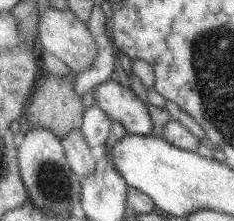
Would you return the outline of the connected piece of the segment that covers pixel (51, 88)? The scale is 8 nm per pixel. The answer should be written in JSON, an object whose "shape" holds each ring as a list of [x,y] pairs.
{"shape":[[[70,74],[74,77],[61,77],[50,75],[42,85],[34,92],[31,103],[26,112],[28,124],[31,129],[47,128],[63,139],[68,136],[72,130],[78,130],[83,125],[85,110],[83,97],[75,91],[75,82],[78,74]]]}

